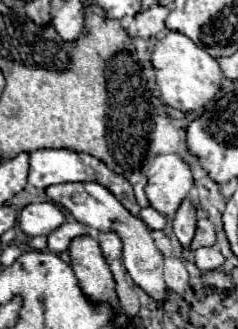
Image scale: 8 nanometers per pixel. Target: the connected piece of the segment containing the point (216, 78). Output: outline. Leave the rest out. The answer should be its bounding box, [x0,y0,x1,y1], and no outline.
[152,32,222,112]

